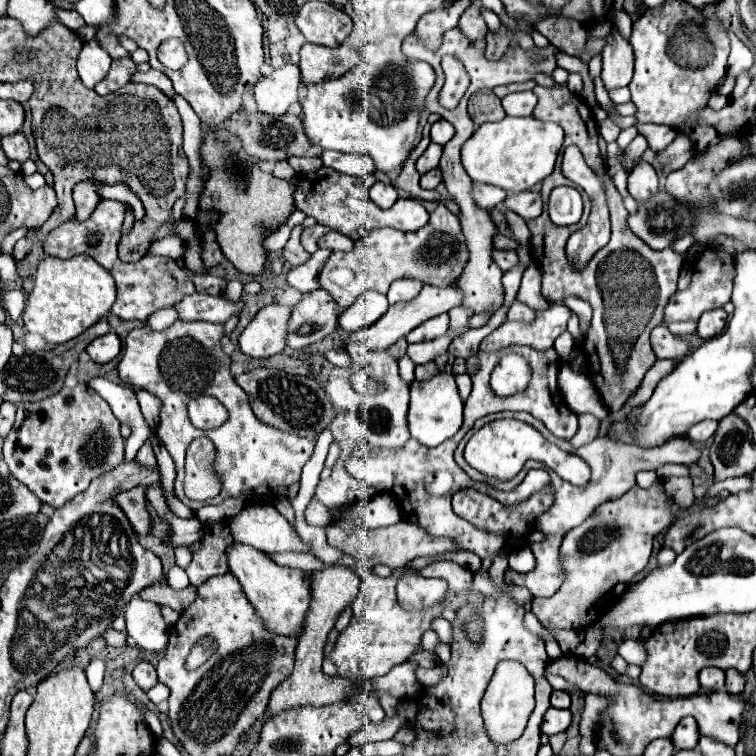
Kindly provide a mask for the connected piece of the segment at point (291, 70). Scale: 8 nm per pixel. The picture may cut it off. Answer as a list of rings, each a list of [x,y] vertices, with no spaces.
[[[286,64],[264,76],[254,86],[254,100],[258,112],[268,116],[282,116],[290,104],[298,102],[300,72],[296,64]]]

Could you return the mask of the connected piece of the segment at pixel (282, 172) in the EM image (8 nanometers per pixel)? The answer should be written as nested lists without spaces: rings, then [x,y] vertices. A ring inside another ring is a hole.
[[[287,160],[277,161],[273,174],[278,178],[287,180],[295,176],[295,172]]]

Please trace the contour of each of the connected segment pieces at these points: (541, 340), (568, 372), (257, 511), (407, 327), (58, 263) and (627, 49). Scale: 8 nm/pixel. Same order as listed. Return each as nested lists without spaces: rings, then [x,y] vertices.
[[[550,304],[548,310],[538,312],[534,324],[504,322],[482,340],[480,350],[496,352],[512,344],[530,346],[534,350],[548,350],[552,348],[554,340],[566,330],[568,318],[570,310],[564,304]]]
[[[562,362],[558,370],[558,386],[564,396],[566,406],[574,414],[592,414],[598,420],[604,420],[610,416],[606,404],[602,402],[598,390],[594,388],[592,380],[584,374],[574,372],[566,362]]]
[[[248,504],[240,514],[228,520],[236,542],[250,544],[266,554],[296,550],[306,554],[306,544],[290,528],[288,520],[274,506]]]
[[[454,282],[454,284],[450,284],[450,286],[444,286],[444,288],[426,284],[426,286],[422,288],[422,292],[418,294],[418,298],[414,298],[414,300],[410,300],[410,302],[398,302],[398,304],[390,306],[390,310],[386,312],[386,316],[378,318],[374,324],[366,326],[364,330],[350,334],[350,336],[346,338],[346,342],[348,342],[348,340],[358,340],[358,342],[364,342],[370,350],[386,350],[386,348],[390,348],[400,336],[406,336],[410,330],[414,330],[414,328],[420,326],[422,322],[426,322],[426,320],[430,320],[430,318],[434,318],[434,316],[438,316],[438,314],[444,314],[444,312],[448,312],[450,308],[460,306],[460,304],[462,304],[462,290],[458,288],[458,282]]]
[[[86,254],[62,260],[44,256],[34,274],[34,290],[24,308],[24,326],[32,334],[40,334],[50,344],[64,344],[110,312],[116,300],[114,278],[94,258]]]
[[[612,24],[612,32],[608,34],[608,42],[602,48],[602,80],[606,84],[606,90],[628,86],[632,80],[632,68],[634,68],[634,54],[630,42],[620,34],[620,30]]]

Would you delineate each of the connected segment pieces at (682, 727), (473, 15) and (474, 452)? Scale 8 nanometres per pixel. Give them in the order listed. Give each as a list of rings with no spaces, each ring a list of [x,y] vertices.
[[[684,718],[684,720],[678,724],[678,728],[676,728],[674,736],[672,736],[674,746],[676,746],[678,750],[696,748],[698,738],[700,738],[700,732],[698,732],[698,724],[696,724],[694,718]]]
[[[468,8],[462,16],[460,16],[460,24],[462,32],[466,32],[468,38],[484,38],[488,32],[488,26],[482,18],[482,14],[476,8]]]
[[[504,418],[504,420],[494,420],[490,424],[484,424],[470,438],[470,442],[466,444],[464,458],[466,458],[466,462],[472,468],[484,472],[486,476],[496,476],[496,478],[512,478],[512,476],[516,476],[522,470],[526,460],[544,462],[560,478],[570,476],[568,480],[572,484],[586,484],[591,476],[590,467],[582,458],[575,454],[564,452],[558,446],[554,446],[554,444],[548,444],[542,438],[540,432],[536,432],[526,422],[520,422],[520,420],[514,420],[514,418]]]

